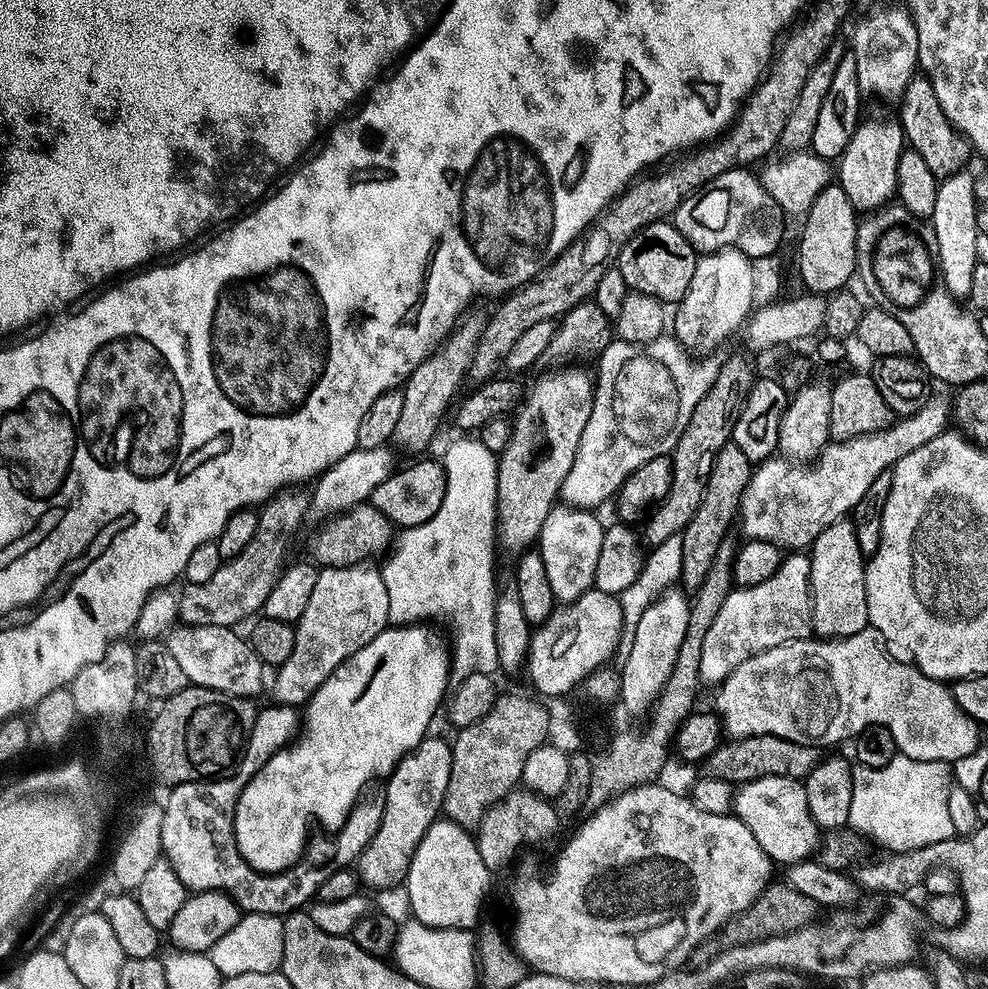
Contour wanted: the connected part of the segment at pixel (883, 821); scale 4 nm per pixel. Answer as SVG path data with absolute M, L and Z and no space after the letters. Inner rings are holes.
M897 754L880 769L856 766L852 769L853 794L848 824L851 829L869 841L877 840L889 853L917 850L934 842L942 842L957 835L954 822L950 822L948 790L950 768L945 762L922 762Z

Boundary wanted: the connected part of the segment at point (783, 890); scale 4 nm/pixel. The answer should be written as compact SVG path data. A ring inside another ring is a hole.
M787 882L776 883L769 883L764 893L749 908L727 920L722 927L699 944L688 955L688 964L694 968L706 966L706 962L710 962L710 958L714 958L719 952L730 946L745 944L746 942L758 942L762 938L770 938L771 936L790 934L817 919L818 906L814 901L808 898L806 894L800 894L798 890L791 888Z

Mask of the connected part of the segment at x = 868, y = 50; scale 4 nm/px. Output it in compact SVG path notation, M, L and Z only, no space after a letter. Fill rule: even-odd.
M884 4L881 8L876 8L873 12L868 12L856 24L856 29L852 32L852 48L850 44L850 54L854 58L854 66L858 70L858 86L860 87L861 97L868 98L868 96L877 96L880 100L892 100L892 102L899 101L900 97L904 95L906 86L911 82L913 76L917 75L918 65L920 59L918 58L918 30L914 30L914 22L912 15L908 13L907 7L896 4Z

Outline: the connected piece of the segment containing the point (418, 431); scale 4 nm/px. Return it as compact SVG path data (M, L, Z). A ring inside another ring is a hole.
M471 312L433 347L426 359L412 371L402 385L402 415L398 417L398 426L392 440L408 452L422 451L435 438L436 431L440 428L440 419L443 416L445 419L446 413L457 399L456 390L460 382L465 381L468 367L474 358L474 346L478 346L478 338L482 338L486 321L483 315L480 317L478 313Z

